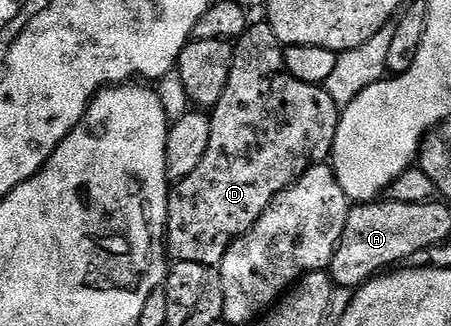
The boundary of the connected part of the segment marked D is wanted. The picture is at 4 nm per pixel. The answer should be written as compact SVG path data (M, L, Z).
M269 23L261 24L247 24L244 35L233 42L234 58L232 59L232 71L228 75L228 87L224 87L224 95L220 95L220 103L216 103L209 114L212 135L208 139L208 151L204 151L204 159L200 159L200 163L196 163L196 171L192 171L192 175L188 175L182 181L177 182L170 190L168 219L166 220L166 252L171 262L200 263L207 267L221 265L231 243L237 237L243 237L253 227L256 219L260 219L260 215L264 215L264 211L272 203L276 194L287 189L292 183L299 181L310 170L310 166L320 165L331 160L340 107L332 99L332 95L328 95L328 91L323 86L300 83L300 79L293 77L286 66L286 55L282 42L276 39Z

